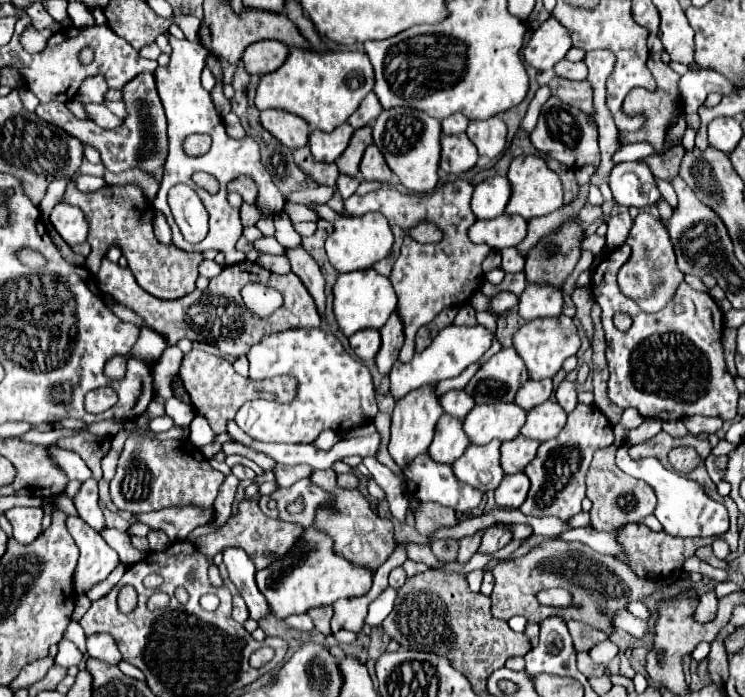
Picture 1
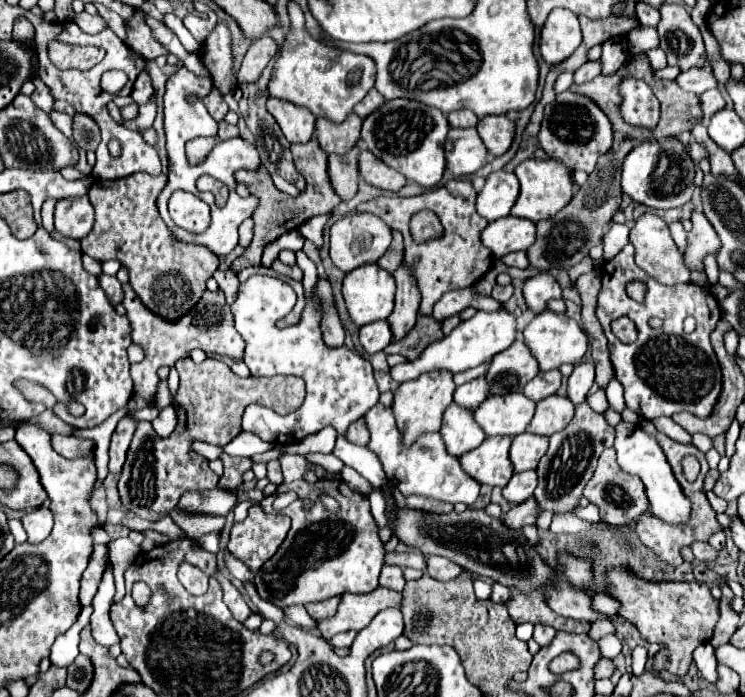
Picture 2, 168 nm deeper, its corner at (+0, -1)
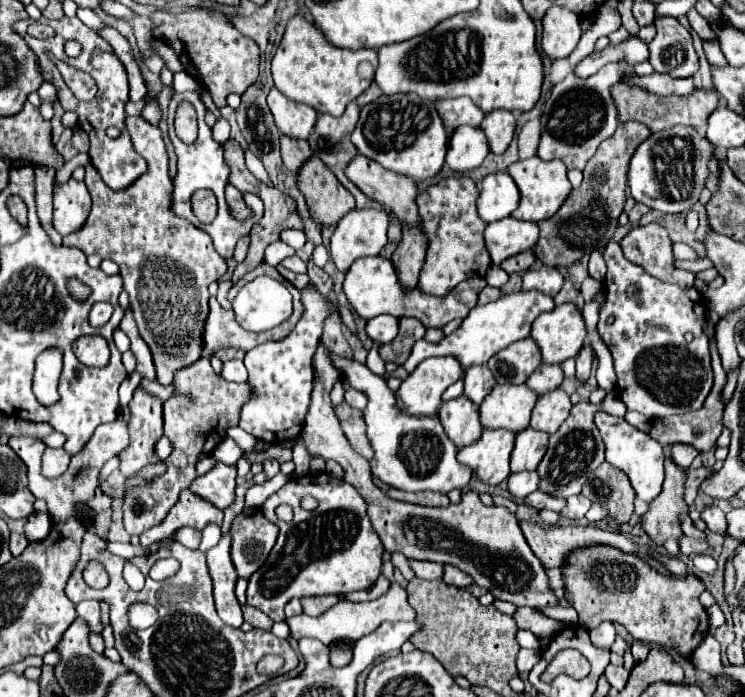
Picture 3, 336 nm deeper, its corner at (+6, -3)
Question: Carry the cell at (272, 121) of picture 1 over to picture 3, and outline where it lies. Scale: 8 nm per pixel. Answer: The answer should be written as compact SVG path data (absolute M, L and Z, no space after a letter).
M272 88L268 94L268 108L276 120L278 130L290 138L300 140L306 140L310 136L318 116L314 108L288 100L276 88Z

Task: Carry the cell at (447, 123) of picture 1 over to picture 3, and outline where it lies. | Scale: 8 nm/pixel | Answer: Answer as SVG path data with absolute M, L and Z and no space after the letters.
M452 98L436 102L436 110L448 130L456 130L462 124L480 126L484 112L472 104L470 98Z

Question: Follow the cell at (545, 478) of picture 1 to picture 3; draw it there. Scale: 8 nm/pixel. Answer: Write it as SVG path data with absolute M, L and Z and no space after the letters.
M617 391L608 393L600 406L592 406L590 402L582 400L572 406L570 416L564 420L564 424L550 436L548 450L538 464L536 472L540 474L540 490L556 496L556 498L568 498L574 494L580 494L582 484L586 482L588 474L598 468L598 464L604 462L604 442L600 438L600 432L596 430L594 424L594 414L598 411L604 411L614 416L624 417L627 408L619 398Z

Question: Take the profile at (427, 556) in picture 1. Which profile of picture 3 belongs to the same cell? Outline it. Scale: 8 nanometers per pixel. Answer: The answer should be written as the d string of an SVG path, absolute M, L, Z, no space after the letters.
M444 566L444 574L442 574L442 580L446 584L452 584L452 586L458 586L458 588L466 588L472 584L472 578L468 574L464 574L460 568L456 566Z

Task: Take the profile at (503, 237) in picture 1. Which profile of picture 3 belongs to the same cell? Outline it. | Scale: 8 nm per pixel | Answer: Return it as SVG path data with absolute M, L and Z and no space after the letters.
M512 216L490 222L484 232L486 248L490 252L490 258L494 264L500 264L502 260L530 250L538 240L538 226L534 222L522 222Z

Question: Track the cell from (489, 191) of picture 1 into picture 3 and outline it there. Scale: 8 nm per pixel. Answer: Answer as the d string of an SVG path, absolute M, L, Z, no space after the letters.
M508 172L488 174L482 180L478 214L484 222L490 224L494 220L502 220L504 216L510 216L516 210L518 202L520 202L520 192Z

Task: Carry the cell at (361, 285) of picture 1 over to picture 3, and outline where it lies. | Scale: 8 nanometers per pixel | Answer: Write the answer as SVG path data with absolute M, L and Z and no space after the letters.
M368 256L368 258L356 260L350 266L342 288L344 288L344 294L346 294L352 310L364 320L370 320L380 314L390 314L396 318L418 318L426 328L442 328L446 322L450 322L454 318L466 318L466 314L478 304L478 294L484 286L486 286L484 278L468 278L460 286L452 288L444 298L428 296L428 294L422 294L420 290L408 290L411 293L404 295L392 262L382 256Z

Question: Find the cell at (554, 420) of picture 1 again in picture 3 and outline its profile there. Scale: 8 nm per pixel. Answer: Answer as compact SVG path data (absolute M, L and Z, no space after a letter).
M552 390L544 396L538 396L538 402L532 410L532 422L530 426L534 430L542 430L542 432L556 432L560 428L560 424L568 418L572 408L570 396L564 390Z

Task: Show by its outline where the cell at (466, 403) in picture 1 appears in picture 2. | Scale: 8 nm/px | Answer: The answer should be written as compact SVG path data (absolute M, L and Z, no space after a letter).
M480 376L472 382L466 382L464 386L458 386L454 392L454 402L464 408L476 410L488 396L490 396L490 386L486 382L486 376Z

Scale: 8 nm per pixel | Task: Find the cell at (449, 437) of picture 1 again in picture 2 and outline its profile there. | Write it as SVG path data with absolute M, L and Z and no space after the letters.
M456 402L446 408L440 434L452 456L462 456L468 450L478 448L486 438L486 434L482 434L482 428L474 420L474 412L458 406Z

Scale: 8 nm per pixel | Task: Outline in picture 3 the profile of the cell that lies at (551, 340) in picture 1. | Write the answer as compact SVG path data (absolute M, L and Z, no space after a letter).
M560 304L534 320L530 336L538 344L544 364L562 364L582 350L586 324L574 304Z

